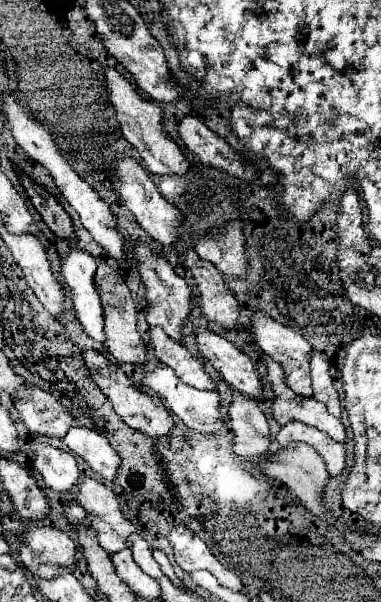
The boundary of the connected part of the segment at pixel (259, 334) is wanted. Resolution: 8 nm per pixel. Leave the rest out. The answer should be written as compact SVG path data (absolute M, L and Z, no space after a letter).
M253 310L249 332L251 332L255 344L263 352L267 352L271 358L277 358L277 362L285 368L285 374L287 374L287 380L289 380L289 388L293 388L301 396L311 396L313 394L313 390L311 390L311 378L309 378L309 354L313 352L311 344L303 336L299 336L295 330L291 330L289 326L283 326L283 324L275 322L267 314L263 314L261 310Z

